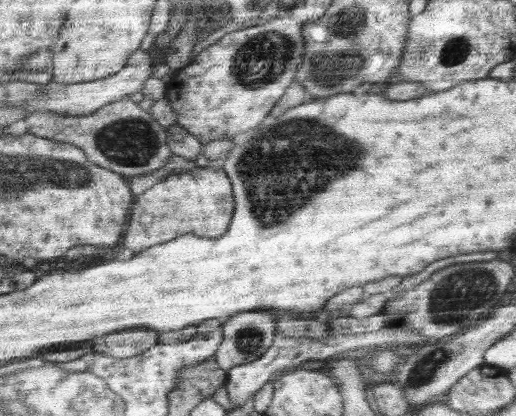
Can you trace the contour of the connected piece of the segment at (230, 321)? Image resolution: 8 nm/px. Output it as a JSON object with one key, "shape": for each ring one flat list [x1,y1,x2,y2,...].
{"shape":[[261,310,242,311,228,317,222,324,224,338,213,356,216,363,229,371,262,357,272,345,276,326,274,319]]}

